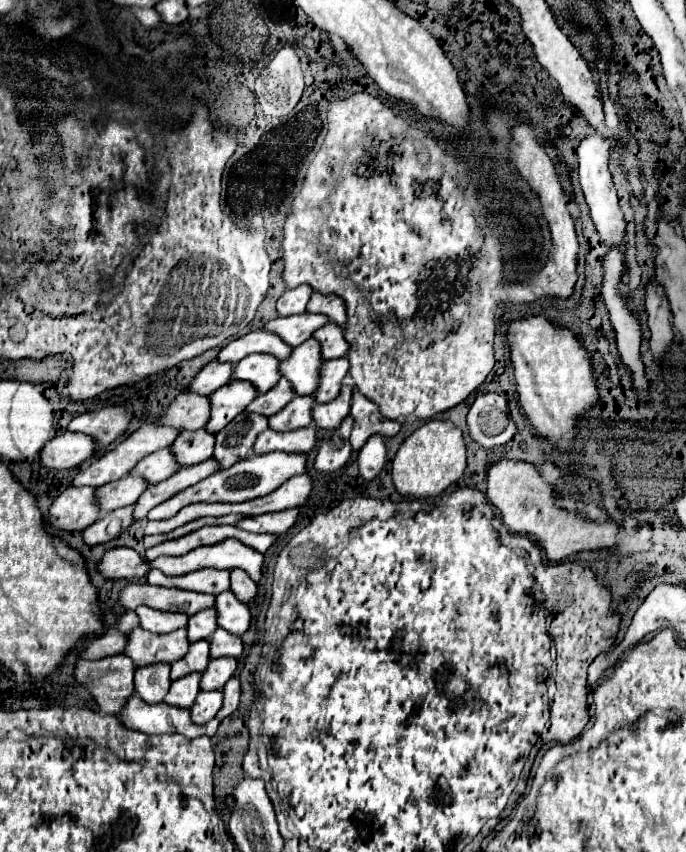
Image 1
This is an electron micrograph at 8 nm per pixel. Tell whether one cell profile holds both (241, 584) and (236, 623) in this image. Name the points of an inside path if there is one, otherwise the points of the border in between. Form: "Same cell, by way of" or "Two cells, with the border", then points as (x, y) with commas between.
Two cells, with the border (229, 589), (232, 590), (233, 595), (237, 596), (237, 599), (240, 599), (242, 602), (245, 602), (247, 604), (250, 604)

